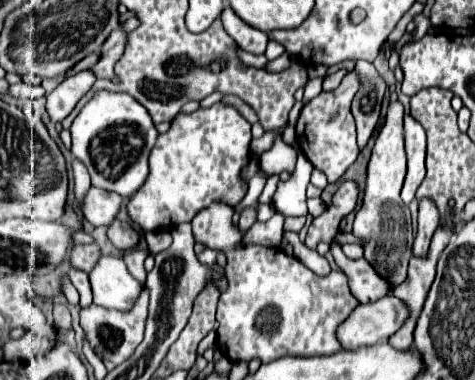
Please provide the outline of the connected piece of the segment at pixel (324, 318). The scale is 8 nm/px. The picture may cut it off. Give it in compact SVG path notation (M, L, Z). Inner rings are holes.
M213 202L213 206L199 210L199 214L195 214L191 222L193 236L197 242L203 242L209 248L221 248L227 256L225 274L229 280L229 288L221 294L217 306L217 322L219 322L217 346L221 354L225 354L233 362L239 360L251 362L253 358L259 358L261 364L267 364L279 356L323 356L343 350L337 338L337 328L347 320L351 310L359 306L359 300L349 290L347 276L341 270L331 270L331 274L327 276L317 276L295 256L287 256L279 248L265 248L265 246L241 248L239 242L243 234L237 230L237 226L231 224L231 212L235 212L231 206L223 202Z

